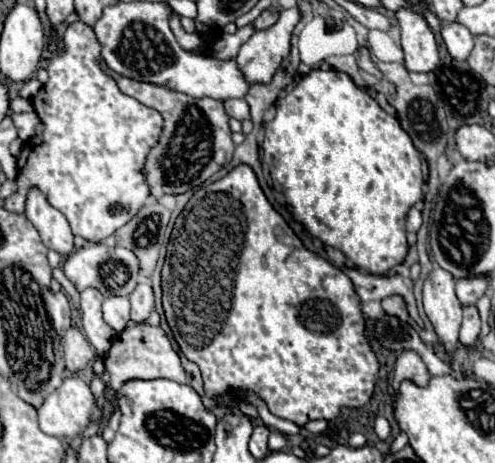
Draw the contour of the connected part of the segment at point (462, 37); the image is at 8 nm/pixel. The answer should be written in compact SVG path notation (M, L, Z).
M457 21L455 23L447 23L443 29L441 29L441 37L445 41L445 47L449 51L449 55L457 61L463 61L469 57L471 53L471 33L467 27L459 25Z

